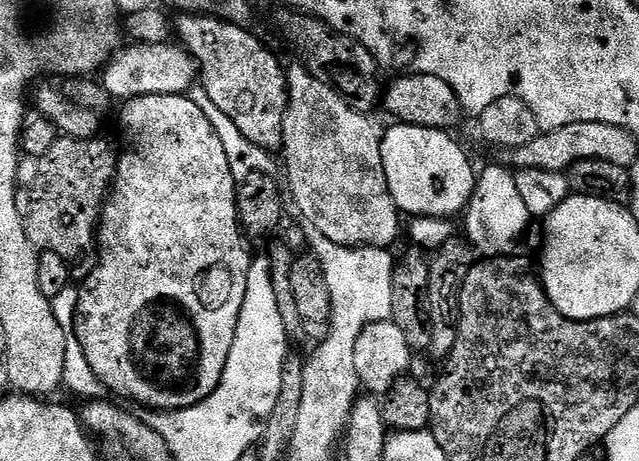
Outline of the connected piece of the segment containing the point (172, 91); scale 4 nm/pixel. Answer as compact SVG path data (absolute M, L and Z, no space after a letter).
M132 43L130 47L116 51L102 69L101 83L108 97L116 96L119 102L126 102L138 96L181 96L194 80L196 83L196 62L178 43Z

